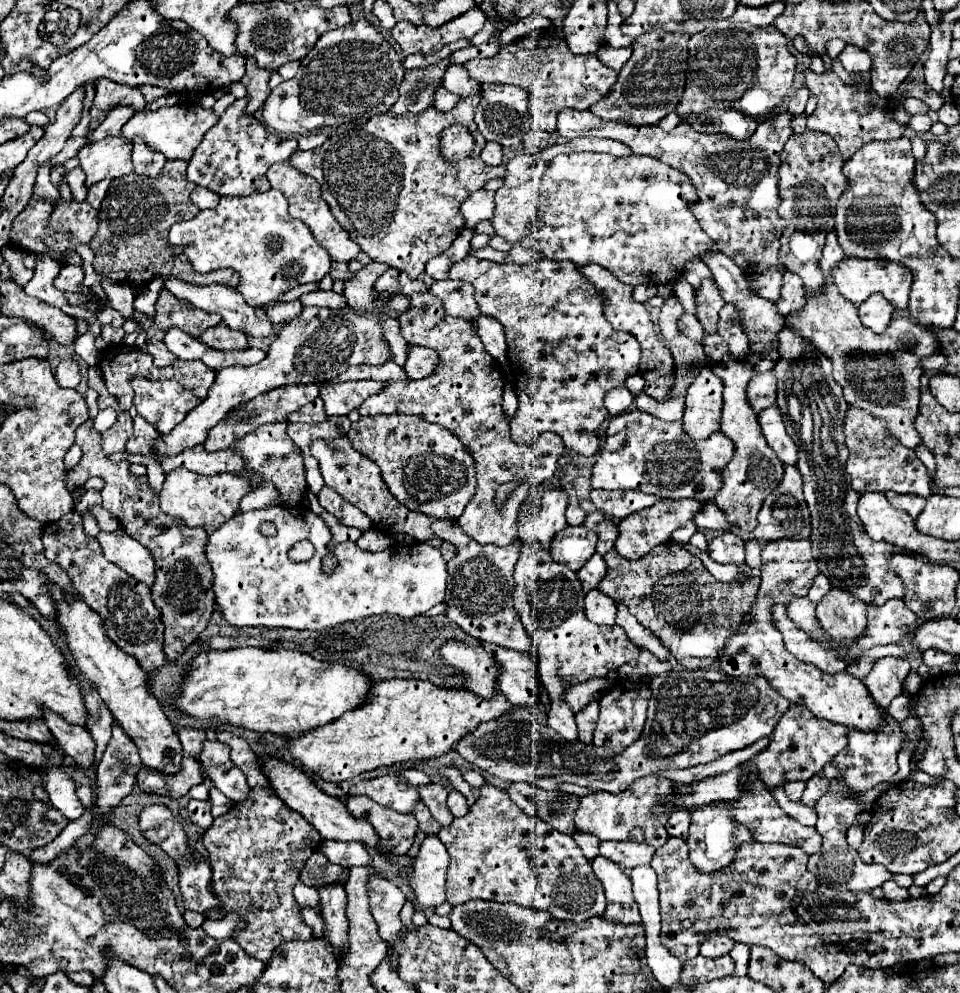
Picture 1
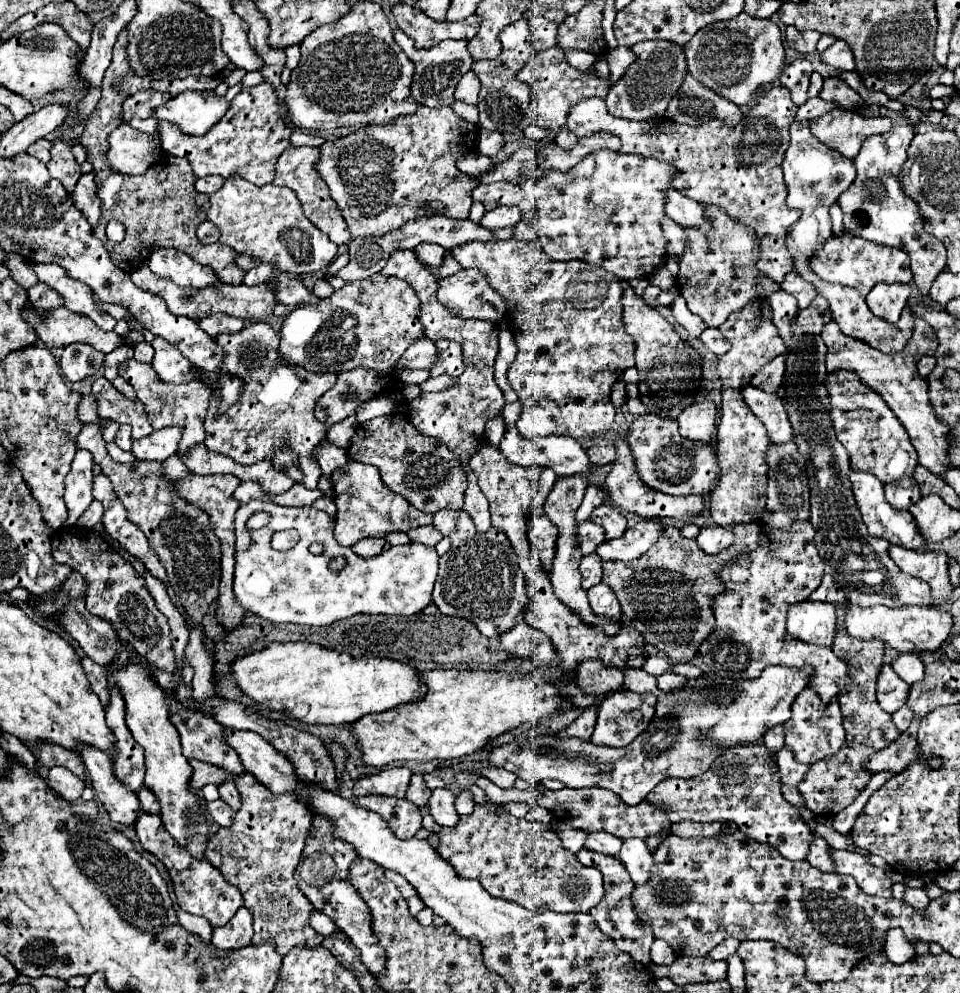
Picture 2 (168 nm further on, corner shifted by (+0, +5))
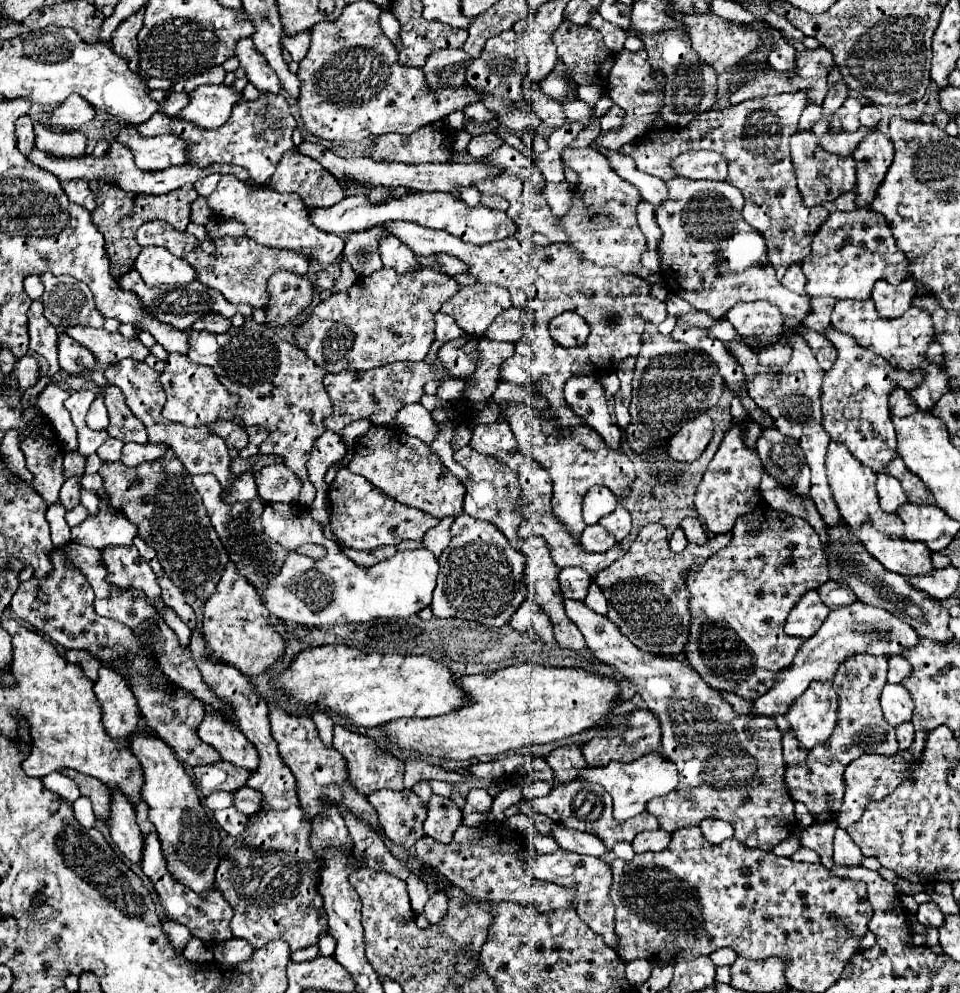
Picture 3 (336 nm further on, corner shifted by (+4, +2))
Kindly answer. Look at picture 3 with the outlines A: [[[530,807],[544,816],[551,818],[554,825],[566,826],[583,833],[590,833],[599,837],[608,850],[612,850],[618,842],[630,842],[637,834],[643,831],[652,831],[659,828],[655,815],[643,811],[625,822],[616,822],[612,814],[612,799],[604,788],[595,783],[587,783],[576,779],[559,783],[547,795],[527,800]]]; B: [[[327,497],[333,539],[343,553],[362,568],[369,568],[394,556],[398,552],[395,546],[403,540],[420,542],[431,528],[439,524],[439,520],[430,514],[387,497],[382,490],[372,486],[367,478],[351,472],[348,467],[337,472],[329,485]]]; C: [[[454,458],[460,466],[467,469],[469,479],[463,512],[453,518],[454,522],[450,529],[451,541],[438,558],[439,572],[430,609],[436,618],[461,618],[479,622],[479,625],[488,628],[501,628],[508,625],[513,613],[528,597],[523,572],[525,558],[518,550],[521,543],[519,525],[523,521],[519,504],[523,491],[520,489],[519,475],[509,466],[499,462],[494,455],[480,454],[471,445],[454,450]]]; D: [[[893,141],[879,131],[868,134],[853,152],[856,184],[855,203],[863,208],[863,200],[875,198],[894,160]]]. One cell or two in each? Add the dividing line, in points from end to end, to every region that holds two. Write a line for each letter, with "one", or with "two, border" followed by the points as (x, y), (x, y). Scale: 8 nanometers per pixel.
A: one
B: two, border (394, 546), (386, 544), (373, 549), (350, 547), (342, 549)
C: two, border (463, 511), (476, 519), (490, 521), (504, 535), (509, 544), (517, 549)
D: one

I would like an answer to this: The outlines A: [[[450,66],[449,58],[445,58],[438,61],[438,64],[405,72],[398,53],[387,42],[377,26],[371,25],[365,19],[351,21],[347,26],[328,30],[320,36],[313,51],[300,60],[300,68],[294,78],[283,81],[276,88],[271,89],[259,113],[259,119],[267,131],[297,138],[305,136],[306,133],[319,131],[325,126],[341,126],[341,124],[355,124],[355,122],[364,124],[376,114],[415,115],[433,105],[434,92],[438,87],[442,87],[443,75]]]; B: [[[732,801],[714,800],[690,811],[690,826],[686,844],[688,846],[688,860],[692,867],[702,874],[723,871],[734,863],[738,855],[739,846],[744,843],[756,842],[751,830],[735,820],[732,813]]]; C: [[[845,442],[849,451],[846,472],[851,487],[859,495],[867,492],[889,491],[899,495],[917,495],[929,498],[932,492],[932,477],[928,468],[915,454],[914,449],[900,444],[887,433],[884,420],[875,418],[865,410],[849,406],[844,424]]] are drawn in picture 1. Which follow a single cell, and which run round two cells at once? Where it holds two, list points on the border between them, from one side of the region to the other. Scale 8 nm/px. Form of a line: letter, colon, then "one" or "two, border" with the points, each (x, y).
A: two, border (406, 72), (398, 85), (397, 97), (386, 112)
B: one
C: one

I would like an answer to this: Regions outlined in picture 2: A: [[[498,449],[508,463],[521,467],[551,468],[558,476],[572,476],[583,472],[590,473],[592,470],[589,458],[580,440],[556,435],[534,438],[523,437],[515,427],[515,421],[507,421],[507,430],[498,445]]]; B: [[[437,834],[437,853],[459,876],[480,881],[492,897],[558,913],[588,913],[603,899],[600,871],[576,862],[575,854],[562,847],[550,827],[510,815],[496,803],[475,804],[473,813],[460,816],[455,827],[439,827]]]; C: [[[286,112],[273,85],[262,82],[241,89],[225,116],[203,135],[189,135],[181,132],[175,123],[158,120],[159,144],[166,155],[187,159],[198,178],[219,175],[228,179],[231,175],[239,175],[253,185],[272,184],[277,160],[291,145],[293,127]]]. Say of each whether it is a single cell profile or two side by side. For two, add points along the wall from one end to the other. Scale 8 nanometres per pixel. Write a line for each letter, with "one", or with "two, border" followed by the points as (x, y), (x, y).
A: one
B: one
C: one

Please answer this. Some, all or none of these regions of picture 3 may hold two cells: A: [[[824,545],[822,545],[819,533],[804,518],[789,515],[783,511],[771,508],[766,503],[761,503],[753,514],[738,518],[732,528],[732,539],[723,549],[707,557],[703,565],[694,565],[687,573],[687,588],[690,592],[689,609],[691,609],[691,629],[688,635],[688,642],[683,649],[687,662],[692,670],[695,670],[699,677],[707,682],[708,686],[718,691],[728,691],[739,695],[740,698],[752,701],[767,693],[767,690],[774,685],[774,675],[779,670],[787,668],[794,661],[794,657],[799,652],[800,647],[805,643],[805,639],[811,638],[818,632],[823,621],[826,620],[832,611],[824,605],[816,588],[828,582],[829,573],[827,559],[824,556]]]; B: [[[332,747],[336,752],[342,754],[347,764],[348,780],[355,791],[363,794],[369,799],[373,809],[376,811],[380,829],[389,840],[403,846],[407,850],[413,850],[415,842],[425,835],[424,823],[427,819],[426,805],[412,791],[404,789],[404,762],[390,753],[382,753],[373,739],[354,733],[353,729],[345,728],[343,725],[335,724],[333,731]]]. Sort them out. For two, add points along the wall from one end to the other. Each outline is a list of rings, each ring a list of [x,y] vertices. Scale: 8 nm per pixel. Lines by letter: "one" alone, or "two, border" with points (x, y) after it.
A: two, border (815, 590), (807, 591), (794, 604), (783, 624), (783, 629), (789, 635), (804, 639)
B: two, border (403, 789), (376, 789), (366, 796)

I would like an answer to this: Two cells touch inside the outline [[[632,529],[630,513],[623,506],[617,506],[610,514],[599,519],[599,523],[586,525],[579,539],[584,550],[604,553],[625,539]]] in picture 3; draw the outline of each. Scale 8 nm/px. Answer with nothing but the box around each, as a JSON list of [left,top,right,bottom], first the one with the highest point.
[[598,505,632,542],[579,523,619,553]]

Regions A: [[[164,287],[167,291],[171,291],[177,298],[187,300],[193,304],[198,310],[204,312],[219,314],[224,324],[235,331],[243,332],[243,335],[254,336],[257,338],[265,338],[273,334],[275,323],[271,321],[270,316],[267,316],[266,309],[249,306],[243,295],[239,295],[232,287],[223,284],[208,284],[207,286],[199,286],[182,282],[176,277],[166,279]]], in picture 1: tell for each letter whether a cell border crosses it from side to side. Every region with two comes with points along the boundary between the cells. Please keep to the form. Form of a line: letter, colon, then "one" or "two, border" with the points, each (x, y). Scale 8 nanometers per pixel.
A: one

